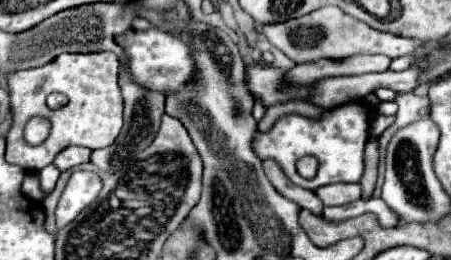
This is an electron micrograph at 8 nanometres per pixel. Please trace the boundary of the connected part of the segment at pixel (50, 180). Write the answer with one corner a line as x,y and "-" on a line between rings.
48,165
48,167
44,167
44,169
38,173
38,177
40,177
40,185
42,185
42,189
44,189
46,193
50,193
50,191
54,189
58,177
60,177
60,171
58,171
56,165

